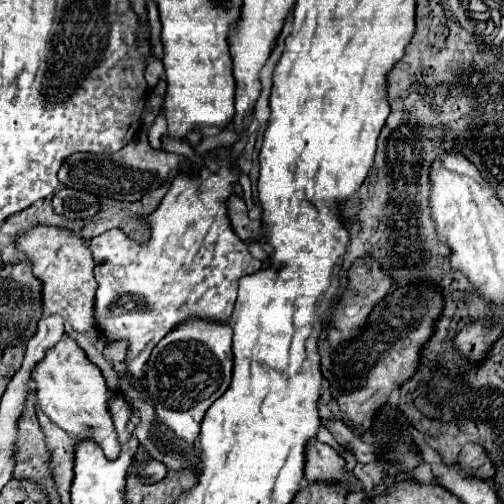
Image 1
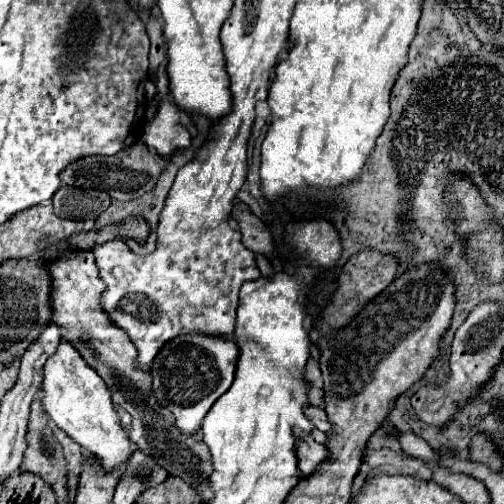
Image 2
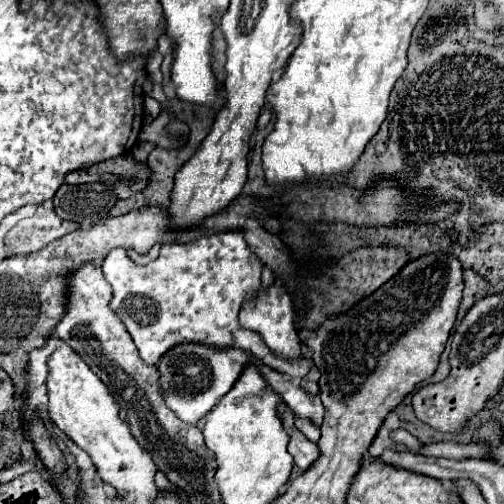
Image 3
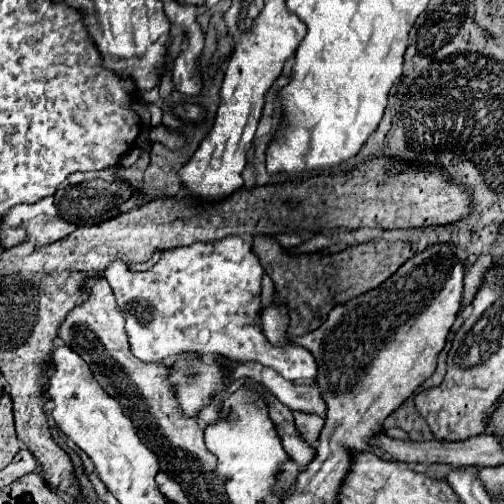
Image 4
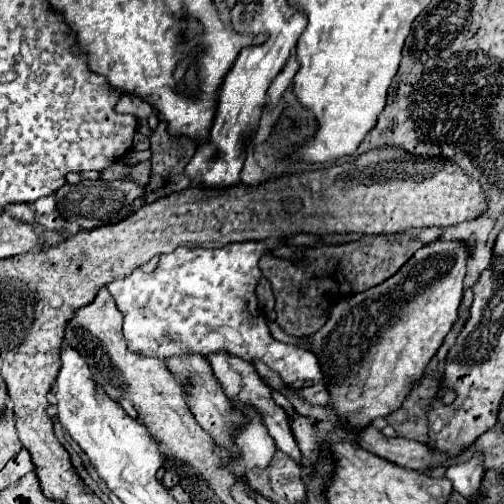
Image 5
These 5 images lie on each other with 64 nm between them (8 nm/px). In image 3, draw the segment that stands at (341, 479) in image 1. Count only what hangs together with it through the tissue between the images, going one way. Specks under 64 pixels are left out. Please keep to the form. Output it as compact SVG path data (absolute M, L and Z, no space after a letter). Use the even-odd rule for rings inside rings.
M290 410L282 412L282 420L284 420L284 428L290 434L290 444L288 444L288 452L294 456L294 464L306 472L318 458L320 448L310 442L296 426L294 426L294 414Z

